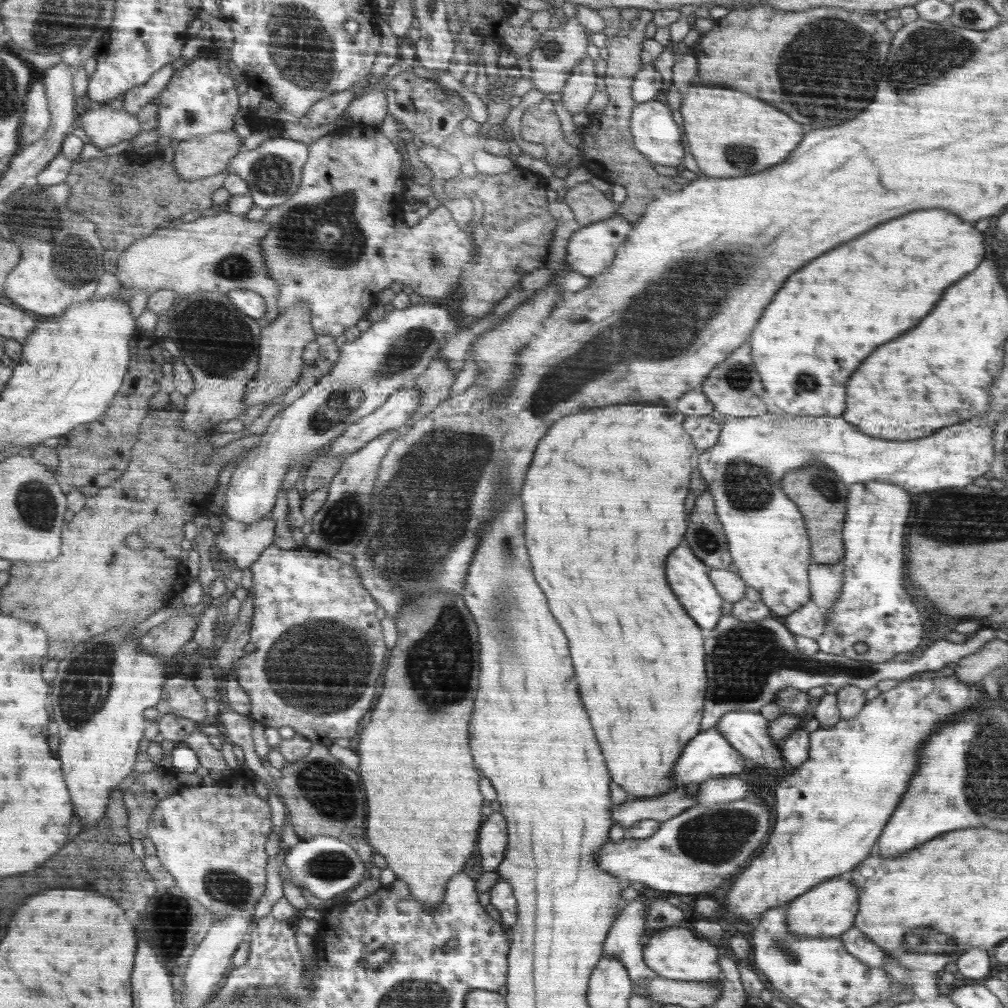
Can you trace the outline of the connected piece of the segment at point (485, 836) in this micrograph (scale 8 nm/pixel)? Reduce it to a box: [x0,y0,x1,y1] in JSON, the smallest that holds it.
[478,812,508,871]

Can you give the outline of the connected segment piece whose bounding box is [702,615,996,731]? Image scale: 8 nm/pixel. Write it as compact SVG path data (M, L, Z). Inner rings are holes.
M724 615L712 632L705 633L704 650L706 662L707 687L703 710L702 730L715 727L730 712L759 713L762 706L778 698L784 688L792 687L800 692L808 692L816 686L834 686L841 691L868 690L876 687L882 680L906 678L916 672L947 671L950 662L957 663L962 657L976 653L980 647L995 637L994 629L979 629L962 644L944 638L935 639L926 646L922 654L918 652L914 662L884 661L875 663L862 661L844 655L816 651L808 656L799 651L795 636L787 625L771 616L760 620L742 621L734 615Z

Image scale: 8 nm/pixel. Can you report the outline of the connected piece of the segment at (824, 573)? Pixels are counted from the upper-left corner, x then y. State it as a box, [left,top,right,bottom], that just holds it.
[810,559,844,611]

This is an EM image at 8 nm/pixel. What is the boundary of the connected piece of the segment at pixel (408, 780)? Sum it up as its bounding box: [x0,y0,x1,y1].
[355,590,484,909]

